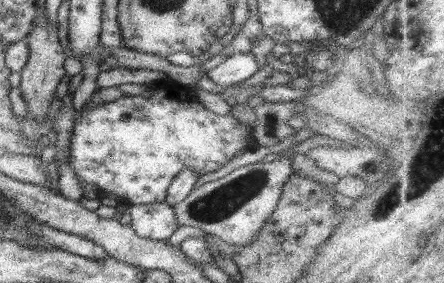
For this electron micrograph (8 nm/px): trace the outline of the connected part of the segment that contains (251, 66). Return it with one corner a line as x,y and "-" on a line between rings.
251,52
234,53
223,63
209,70
207,76
222,86
235,83
240,87
243,81
251,78
261,68
262,64
263,62
258,61

